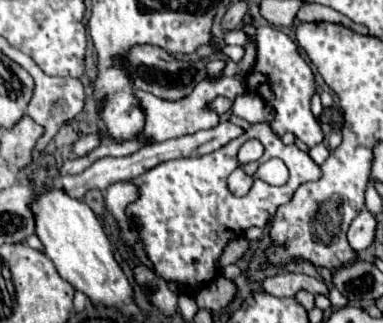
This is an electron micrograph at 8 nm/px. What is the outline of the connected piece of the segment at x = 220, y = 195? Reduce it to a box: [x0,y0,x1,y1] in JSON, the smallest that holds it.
[128,123,322,291]

